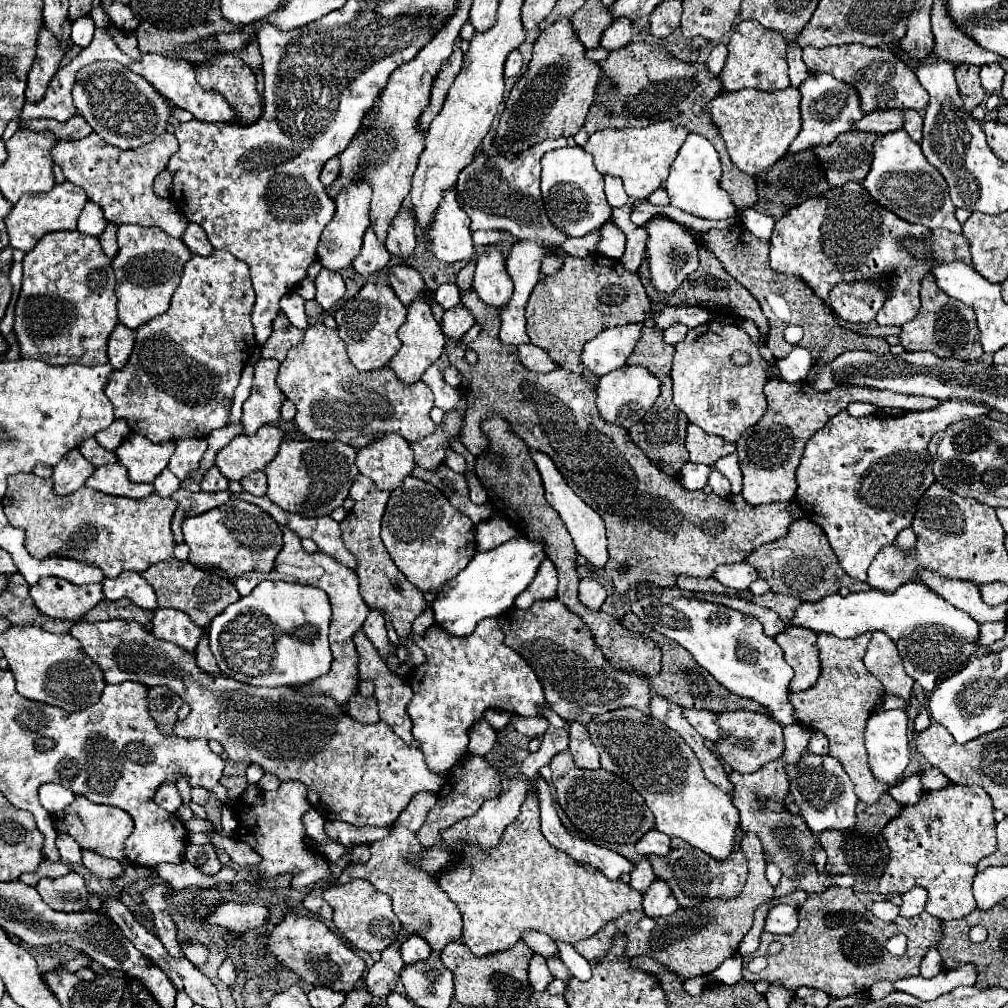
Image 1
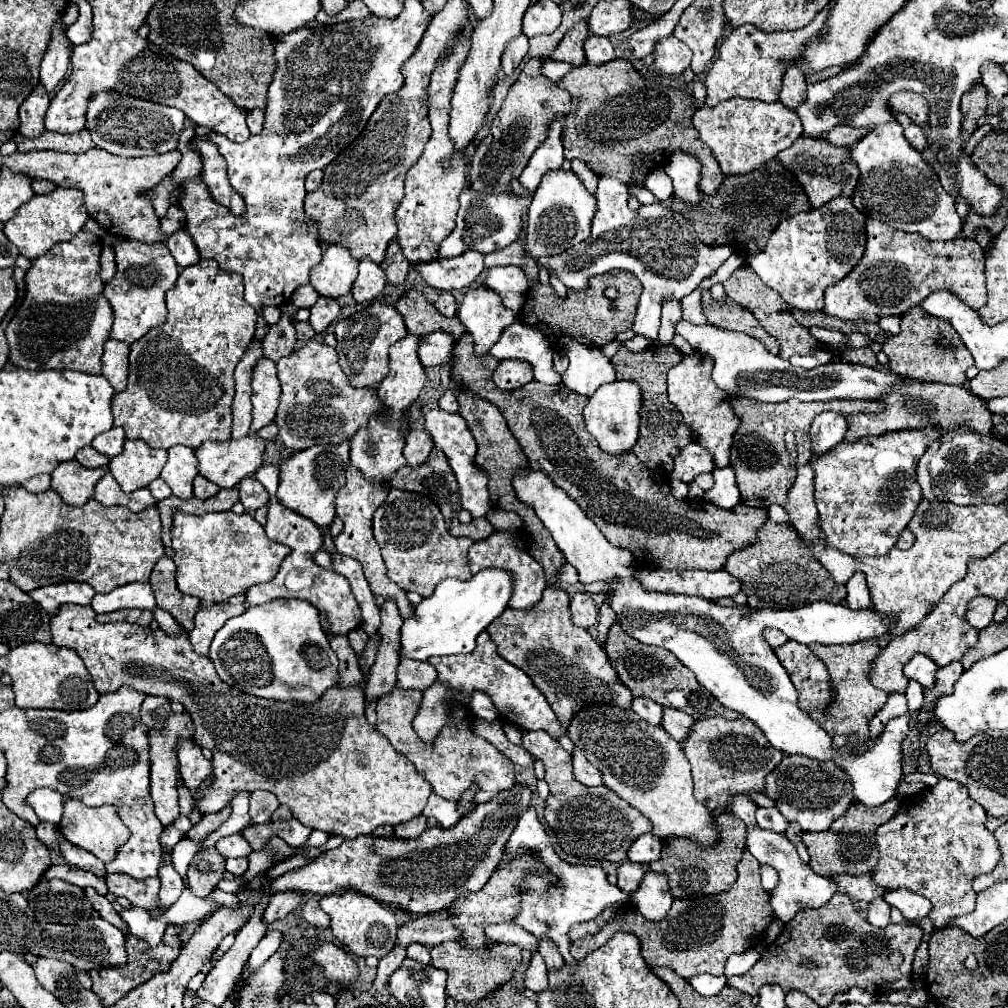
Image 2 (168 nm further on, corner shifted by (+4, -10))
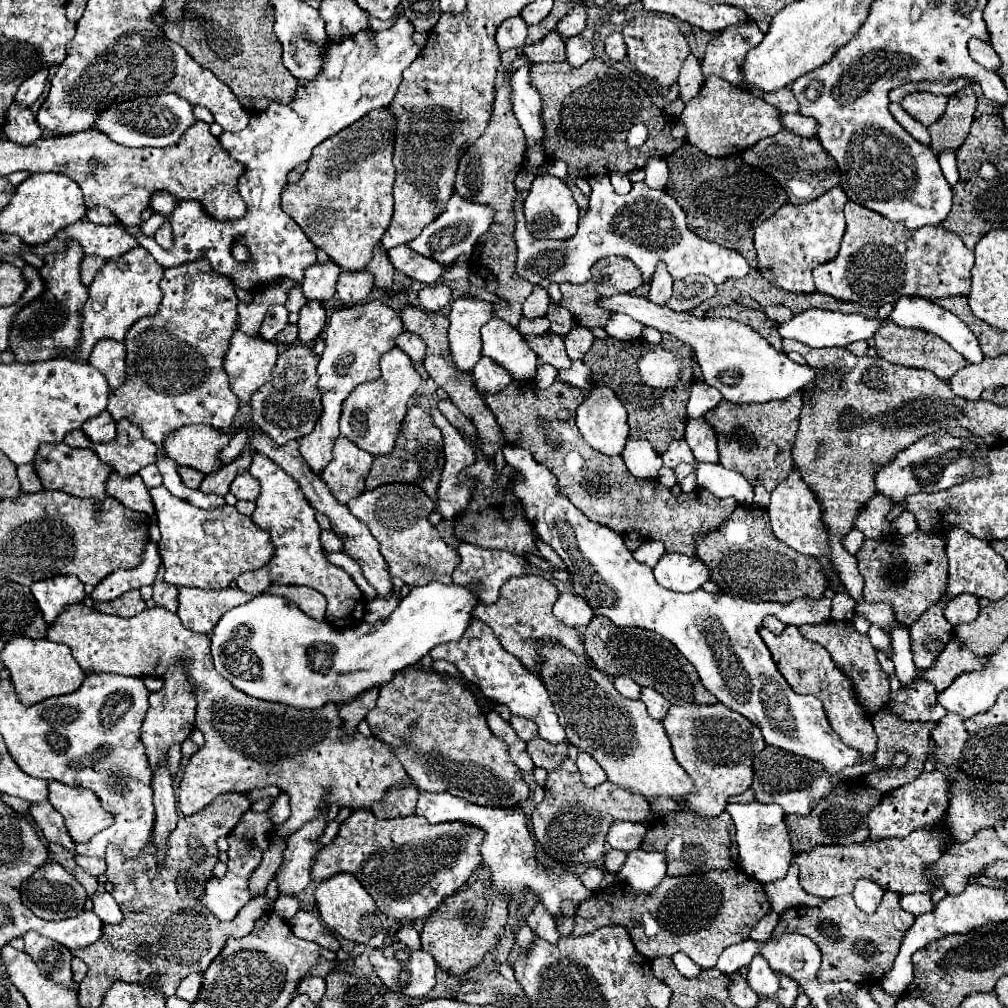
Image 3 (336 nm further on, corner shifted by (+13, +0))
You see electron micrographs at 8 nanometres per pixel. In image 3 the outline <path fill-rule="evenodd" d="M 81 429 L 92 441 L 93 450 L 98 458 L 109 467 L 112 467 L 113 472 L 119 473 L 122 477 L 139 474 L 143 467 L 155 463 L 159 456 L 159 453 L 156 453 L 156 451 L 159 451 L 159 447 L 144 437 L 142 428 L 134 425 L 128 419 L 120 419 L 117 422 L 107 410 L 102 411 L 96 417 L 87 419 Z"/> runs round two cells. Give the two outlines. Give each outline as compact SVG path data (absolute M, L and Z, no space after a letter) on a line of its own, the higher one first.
M105 410L96 417L87 419L81 429L93 444L105 443L116 436L116 423L110 412Z
M128 419L116 423L116 436L112 441L93 444L98 458L113 468L113 472L122 477L137 475L147 465L156 462L159 447L146 439L142 428Z

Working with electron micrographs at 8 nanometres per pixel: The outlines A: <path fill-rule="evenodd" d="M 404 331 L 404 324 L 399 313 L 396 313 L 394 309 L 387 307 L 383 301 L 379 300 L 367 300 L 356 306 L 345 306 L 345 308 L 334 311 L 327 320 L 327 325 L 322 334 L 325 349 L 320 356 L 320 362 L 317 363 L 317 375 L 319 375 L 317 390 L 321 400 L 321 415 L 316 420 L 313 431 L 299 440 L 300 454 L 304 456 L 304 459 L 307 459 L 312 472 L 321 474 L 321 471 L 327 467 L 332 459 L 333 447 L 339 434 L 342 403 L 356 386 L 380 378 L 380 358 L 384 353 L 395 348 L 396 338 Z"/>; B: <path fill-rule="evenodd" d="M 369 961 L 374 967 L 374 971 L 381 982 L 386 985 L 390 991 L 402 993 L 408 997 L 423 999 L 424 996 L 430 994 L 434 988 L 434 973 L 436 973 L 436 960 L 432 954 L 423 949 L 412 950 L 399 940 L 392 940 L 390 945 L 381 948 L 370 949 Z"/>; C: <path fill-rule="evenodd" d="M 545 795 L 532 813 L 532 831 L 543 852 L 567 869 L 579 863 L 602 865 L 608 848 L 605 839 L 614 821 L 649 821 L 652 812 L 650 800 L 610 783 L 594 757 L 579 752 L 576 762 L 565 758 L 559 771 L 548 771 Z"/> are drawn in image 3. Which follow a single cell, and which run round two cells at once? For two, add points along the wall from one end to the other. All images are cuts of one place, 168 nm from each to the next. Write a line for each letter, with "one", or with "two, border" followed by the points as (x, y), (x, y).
A: one
B: one
C: two, border (576, 762), (575, 765), (579, 771), (580, 779), (587, 786), (592, 787), (606, 781)

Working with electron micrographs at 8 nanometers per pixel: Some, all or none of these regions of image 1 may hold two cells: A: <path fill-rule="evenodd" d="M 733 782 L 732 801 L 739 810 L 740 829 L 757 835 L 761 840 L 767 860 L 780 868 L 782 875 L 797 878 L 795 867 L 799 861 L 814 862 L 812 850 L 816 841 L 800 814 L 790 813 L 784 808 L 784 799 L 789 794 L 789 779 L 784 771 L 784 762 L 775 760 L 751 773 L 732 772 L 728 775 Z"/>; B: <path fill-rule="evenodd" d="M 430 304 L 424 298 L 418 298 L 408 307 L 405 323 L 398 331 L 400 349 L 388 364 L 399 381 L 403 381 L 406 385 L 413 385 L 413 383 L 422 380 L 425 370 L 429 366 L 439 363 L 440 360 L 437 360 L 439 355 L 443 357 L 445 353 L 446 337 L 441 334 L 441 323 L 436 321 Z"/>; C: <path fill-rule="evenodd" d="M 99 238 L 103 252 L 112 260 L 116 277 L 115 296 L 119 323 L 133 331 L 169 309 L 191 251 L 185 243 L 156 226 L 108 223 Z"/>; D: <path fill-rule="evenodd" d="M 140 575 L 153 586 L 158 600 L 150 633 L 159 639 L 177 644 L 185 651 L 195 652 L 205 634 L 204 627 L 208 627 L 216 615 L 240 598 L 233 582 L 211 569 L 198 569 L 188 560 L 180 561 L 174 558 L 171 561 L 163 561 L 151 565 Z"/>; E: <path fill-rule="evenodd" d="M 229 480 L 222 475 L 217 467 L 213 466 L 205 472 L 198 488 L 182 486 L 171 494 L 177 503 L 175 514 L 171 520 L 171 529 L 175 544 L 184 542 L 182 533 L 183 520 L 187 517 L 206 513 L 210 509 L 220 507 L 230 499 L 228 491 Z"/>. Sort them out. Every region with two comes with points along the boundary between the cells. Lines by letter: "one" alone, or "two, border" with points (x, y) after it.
A: one
B: one
C: two, border (118, 226), (115, 231), (118, 248), (112, 260)
D: two, border (158, 606), (176, 608), (184, 612), (203, 628)
E: two, border (197, 488), (211, 492), (227, 490)

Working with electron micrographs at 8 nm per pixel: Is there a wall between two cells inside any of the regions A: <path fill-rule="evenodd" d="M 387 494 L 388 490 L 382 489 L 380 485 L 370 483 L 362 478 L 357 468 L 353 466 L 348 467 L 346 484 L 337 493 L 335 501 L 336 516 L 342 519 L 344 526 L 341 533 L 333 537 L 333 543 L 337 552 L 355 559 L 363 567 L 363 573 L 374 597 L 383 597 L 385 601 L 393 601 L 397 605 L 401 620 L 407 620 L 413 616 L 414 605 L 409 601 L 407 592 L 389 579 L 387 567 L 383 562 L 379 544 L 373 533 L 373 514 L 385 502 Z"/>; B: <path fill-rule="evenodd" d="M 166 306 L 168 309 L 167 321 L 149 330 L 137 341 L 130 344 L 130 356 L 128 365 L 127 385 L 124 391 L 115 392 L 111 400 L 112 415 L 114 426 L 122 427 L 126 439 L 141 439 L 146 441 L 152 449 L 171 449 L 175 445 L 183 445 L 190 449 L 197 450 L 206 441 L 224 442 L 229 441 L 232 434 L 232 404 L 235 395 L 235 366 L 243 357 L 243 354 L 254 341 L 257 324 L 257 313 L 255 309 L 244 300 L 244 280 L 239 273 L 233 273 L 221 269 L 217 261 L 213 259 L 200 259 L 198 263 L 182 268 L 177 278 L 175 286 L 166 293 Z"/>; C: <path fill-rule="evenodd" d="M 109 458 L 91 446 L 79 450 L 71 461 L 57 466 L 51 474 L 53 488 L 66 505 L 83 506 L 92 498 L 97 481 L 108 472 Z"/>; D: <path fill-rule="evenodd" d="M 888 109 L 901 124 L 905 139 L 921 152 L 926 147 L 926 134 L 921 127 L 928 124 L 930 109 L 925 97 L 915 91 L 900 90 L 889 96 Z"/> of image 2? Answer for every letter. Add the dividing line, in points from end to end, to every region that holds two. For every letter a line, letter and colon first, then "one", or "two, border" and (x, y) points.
A: one
B: one
C: two, border (74, 459), (87, 467), (107, 468)
D: two, border (895, 115), (897, 113), (904, 113), (921, 126)

